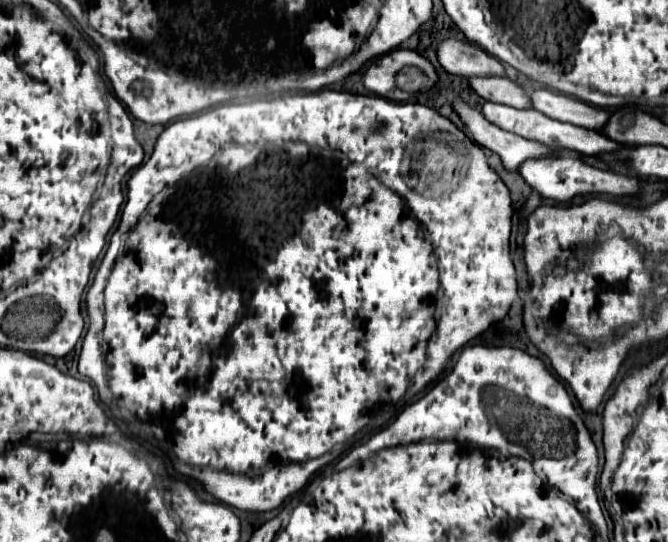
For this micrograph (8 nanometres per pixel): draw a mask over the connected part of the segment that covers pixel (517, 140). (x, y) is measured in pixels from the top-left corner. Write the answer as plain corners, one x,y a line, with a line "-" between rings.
455,102
455,110
463,118
471,140
475,140
479,146
489,148
491,152
499,154
503,166
511,172
519,172
517,166
521,166
521,162
525,162
525,158
541,158
541,154
545,154
545,150
549,150
547,146
543,146
539,142
525,140
517,134
497,128
495,124
487,122
481,112
467,106
465,102

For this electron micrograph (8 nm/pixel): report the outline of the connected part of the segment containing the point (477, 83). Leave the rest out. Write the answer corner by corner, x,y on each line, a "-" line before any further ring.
475,76
469,82
471,82
471,88
489,102
499,102
499,104
507,104
513,108
525,108
525,110
533,108
529,106
529,94
525,92
525,88
511,82
509,78

